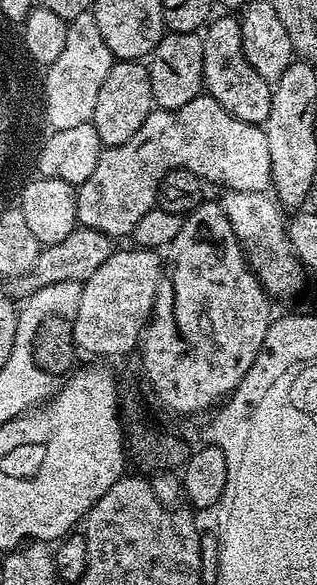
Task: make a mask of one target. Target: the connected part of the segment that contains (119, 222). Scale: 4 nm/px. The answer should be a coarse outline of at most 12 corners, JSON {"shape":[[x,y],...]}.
{"shape":[[202,93],[102,150],[78,224],[132,236],[163,177],[259,193],[264,126]]}

